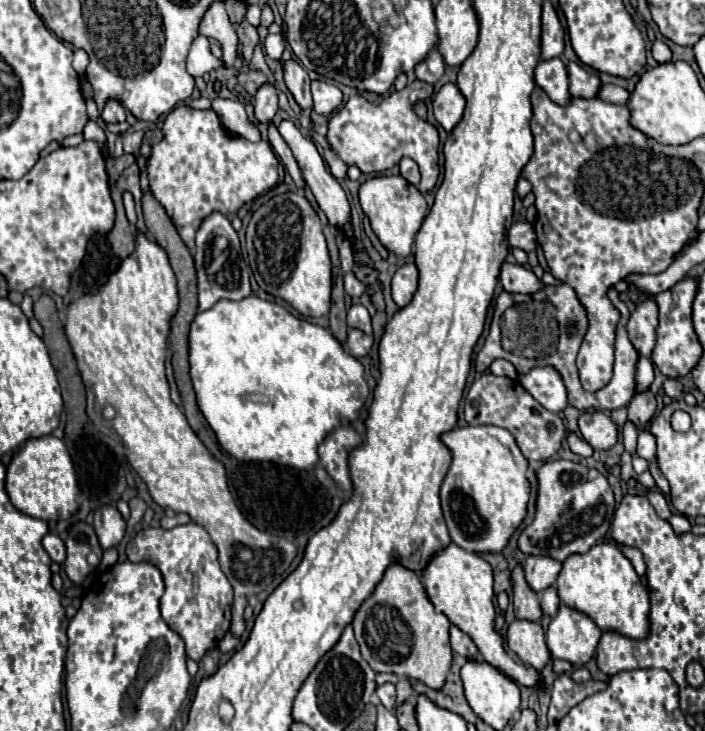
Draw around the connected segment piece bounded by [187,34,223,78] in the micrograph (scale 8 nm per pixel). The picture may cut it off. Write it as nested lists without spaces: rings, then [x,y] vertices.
[[[201,34],[193,40],[191,44],[191,50],[189,50],[189,56],[187,56],[187,72],[197,78],[197,76],[203,76],[211,70],[217,70],[223,66],[223,61],[217,60],[211,50],[209,50],[209,40]]]

